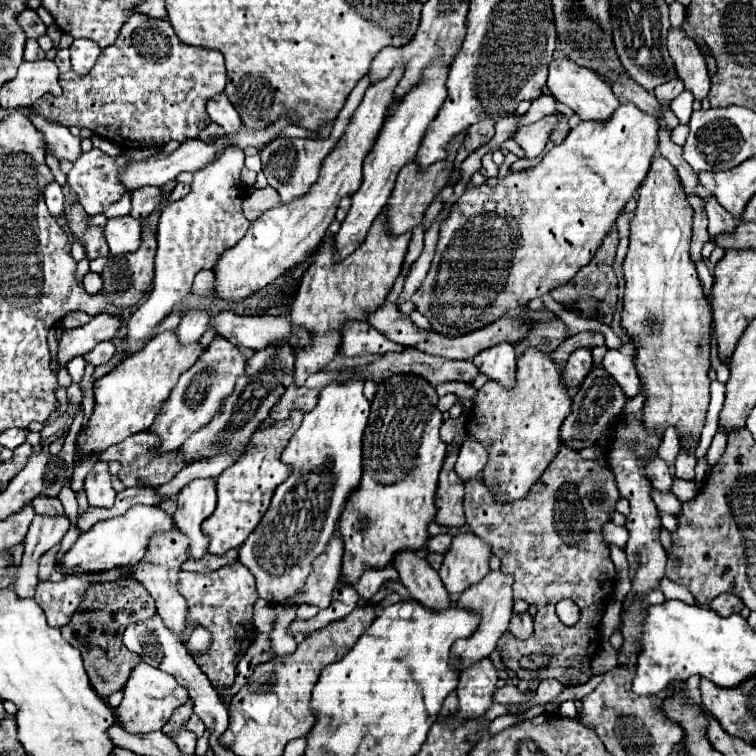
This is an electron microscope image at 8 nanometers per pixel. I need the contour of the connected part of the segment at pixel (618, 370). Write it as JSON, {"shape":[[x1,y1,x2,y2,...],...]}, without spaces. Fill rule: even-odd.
{"shape":[[607,350,605,358,603,358,603,368,615,378,615,382,619,382,623,394,627,394,627,398,635,398,641,390,641,380,637,376,633,358,623,354,621,350]]}

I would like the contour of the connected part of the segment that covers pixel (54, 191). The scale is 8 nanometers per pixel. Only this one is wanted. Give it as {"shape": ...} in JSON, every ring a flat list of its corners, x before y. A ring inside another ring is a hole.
{"shape":[[51,182,47,184,45,192,43,192,43,198,45,198,45,204,51,212,51,216,59,216,63,212,63,192,61,192,61,186,57,182]]}

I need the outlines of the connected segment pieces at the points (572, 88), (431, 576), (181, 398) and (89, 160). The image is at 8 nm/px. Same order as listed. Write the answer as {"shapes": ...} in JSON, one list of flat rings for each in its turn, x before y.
{"shapes":[[[557,58,549,64,549,76,547,76,547,88,551,94,565,106,569,106,581,120,595,120,595,122,607,122,611,112,619,106,617,96,613,94,611,86,603,82,593,70,581,68,569,58]],[[417,552,397,554,393,566,399,572,401,584,409,590,413,600,417,600,421,606,427,606,429,610,439,612,453,602,437,570,433,570,429,562,421,558]],[[217,336,211,346,199,356,199,360,179,378,177,386,173,388,169,400,163,404,159,416,155,418,153,426,149,428,155,432,163,444,159,450,177,450,193,432,197,432,205,422,209,422,223,404,225,396,231,394,235,388,235,380,245,372,245,356,239,348,235,348,225,338]],[[93,148,89,152,83,152,79,156,79,160,73,164,71,172,67,174,67,184,77,194,79,204,85,208,85,212,89,216,103,214,111,204,121,200,121,196,125,194,125,188,123,188,123,184,119,184,119,178,117,178,119,172,125,168,123,162,127,162,127,154,125,152,121,152,119,156,107,156,101,150]]]}

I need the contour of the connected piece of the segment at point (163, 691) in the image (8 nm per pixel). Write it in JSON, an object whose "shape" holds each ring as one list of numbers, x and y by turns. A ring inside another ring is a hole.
{"shape":[[141,662,129,676,125,690,123,690,123,702,115,710,115,716,119,724,129,732,129,734,149,734,155,730,161,730,171,714,189,700,189,694,183,686,177,684,177,680,171,674,165,674,145,662]]}

